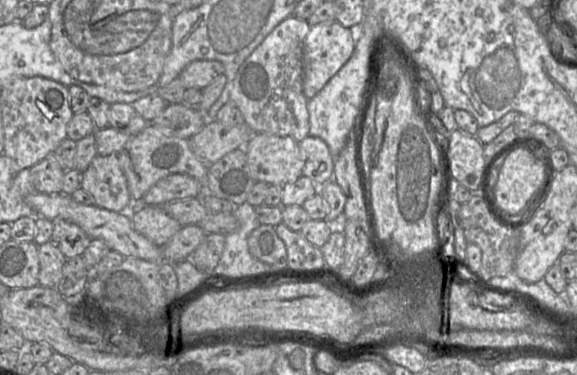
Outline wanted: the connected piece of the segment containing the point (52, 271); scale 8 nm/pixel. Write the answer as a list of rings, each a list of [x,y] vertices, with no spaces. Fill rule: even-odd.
[[[48,241],[38,248],[40,273],[39,285],[57,288],[67,258],[53,241]]]

